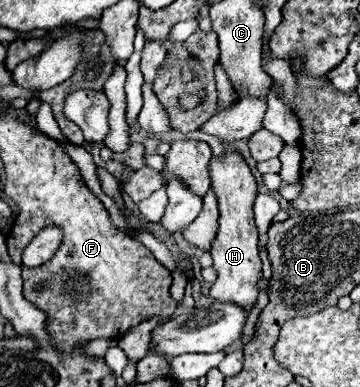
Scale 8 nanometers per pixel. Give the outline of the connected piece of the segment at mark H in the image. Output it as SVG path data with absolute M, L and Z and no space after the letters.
M227 152L223 158L211 160L211 188L219 200L219 232L211 248L213 268L217 270L217 280L211 284L209 296L217 302L231 302L243 310L251 310L257 302L257 280L261 280L261 260L259 260L259 234L253 220L253 200L257 196L255 178L239 152Z

